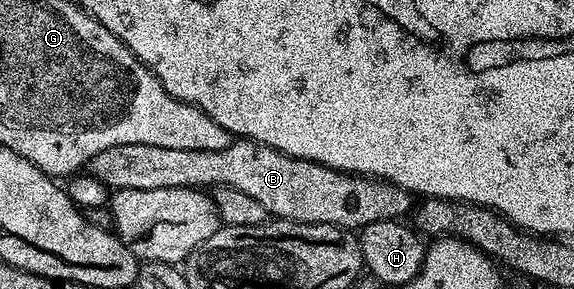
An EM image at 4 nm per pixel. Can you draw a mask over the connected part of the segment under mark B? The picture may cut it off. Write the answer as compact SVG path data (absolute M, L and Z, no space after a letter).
M244 138L234 139L233 144L223 150L167 150L167 146L142 144L107 146L107 150L95 154L95 158L89 160L87 172L88 175L99 178L99 182L106 184L113 192L168 188L212 190L218 186L231 186L235 190L243 190L243 194L248 194L250 198L255 198L255 202L266 208L270 217L294 220L300 224L334 224L335 227L346 230L360 230L371 222L408 217L415 204L414 197L407 190L389 183L388 180L340 172L331 166L288 156L271 146L256 144L254 140Z

